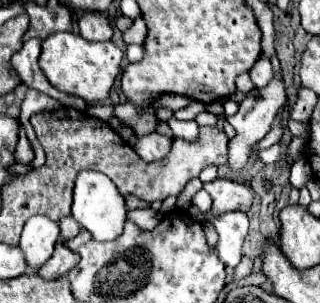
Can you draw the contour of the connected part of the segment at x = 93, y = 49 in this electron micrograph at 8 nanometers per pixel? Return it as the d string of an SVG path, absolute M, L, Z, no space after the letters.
M56 33L42 41L42 53L38 65L44 71L46 79L58 91L80 97L86 103L96 103L110 95L110 89L120 73L120 61L122 61L122 51L112 41L90 43L76 33Z

